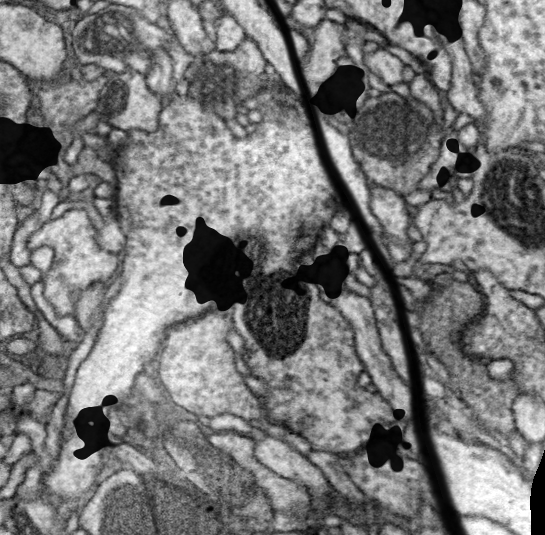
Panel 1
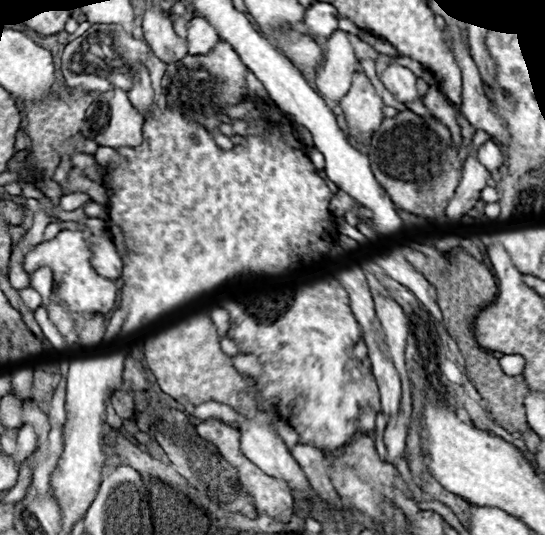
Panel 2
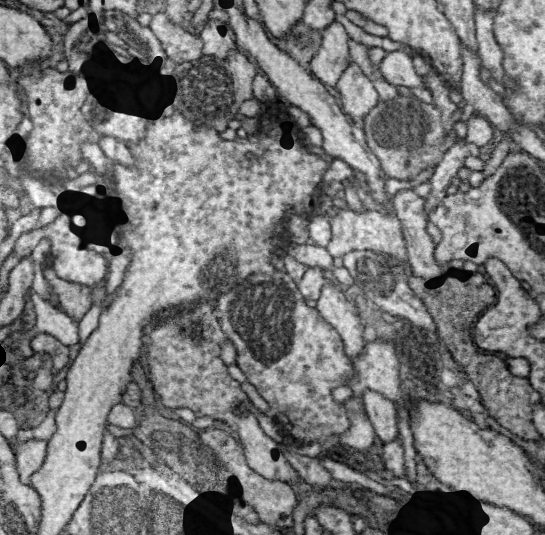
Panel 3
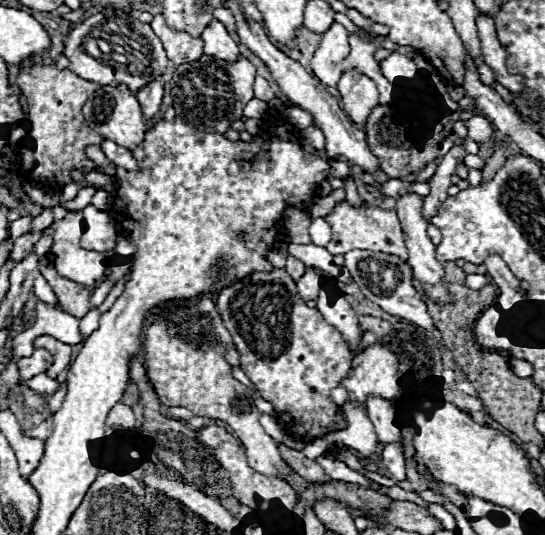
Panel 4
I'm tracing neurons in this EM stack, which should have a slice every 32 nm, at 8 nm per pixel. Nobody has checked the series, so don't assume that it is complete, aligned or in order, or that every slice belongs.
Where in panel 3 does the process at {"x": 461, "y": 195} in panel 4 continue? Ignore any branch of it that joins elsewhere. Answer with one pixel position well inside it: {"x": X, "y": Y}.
{"x": 515, "y": 216}

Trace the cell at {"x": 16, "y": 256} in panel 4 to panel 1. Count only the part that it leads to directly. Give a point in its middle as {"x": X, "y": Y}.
{"x": 80, "y": 262}

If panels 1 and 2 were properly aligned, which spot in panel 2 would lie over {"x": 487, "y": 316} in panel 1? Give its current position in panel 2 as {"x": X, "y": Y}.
{"x": 500, "y": 305}

